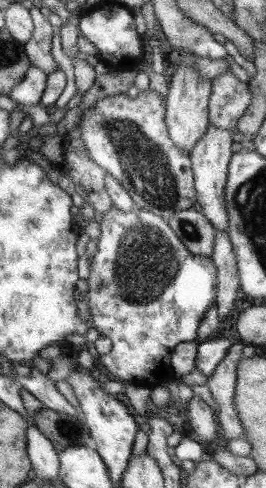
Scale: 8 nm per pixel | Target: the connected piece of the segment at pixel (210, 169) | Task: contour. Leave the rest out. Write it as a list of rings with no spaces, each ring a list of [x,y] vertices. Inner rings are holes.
[[[209,125],[207,134],[203,135],[203,139],[199,139],[199,143],[195,144],[190,154],[194,171],[194,188],[197,190],[198,202],[214,228],[222,231],[227,230],[227,227],[229,227],[229,214],[227,214],[225,195],[230,160],[234,154],[233,150],[231,150],[233,135],[234,131],[227,131],[227,129],[219,129],[215,125]]]

